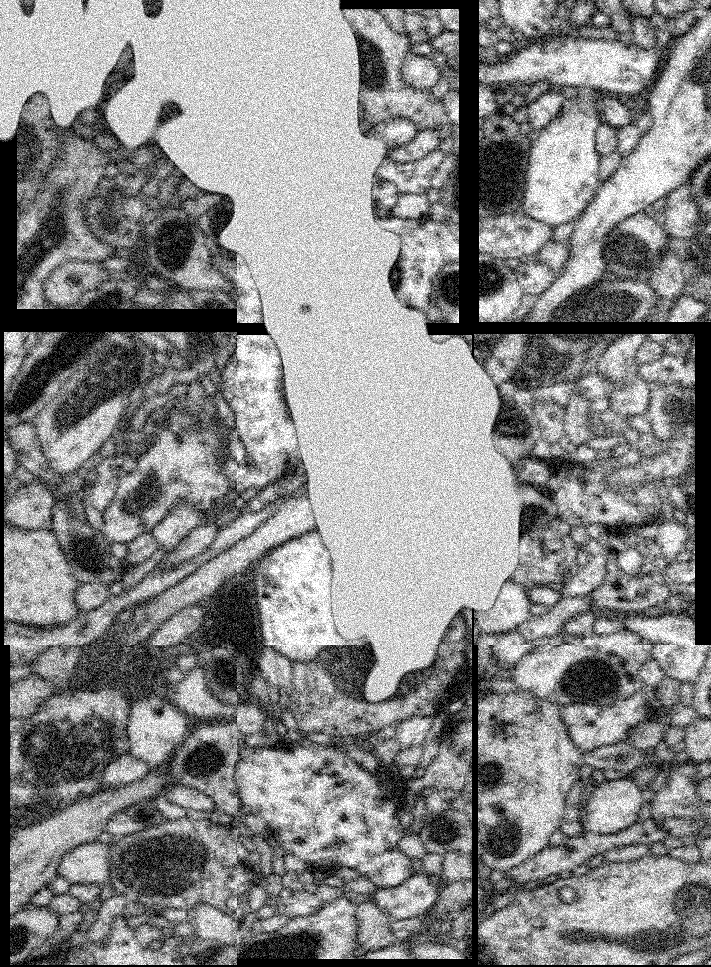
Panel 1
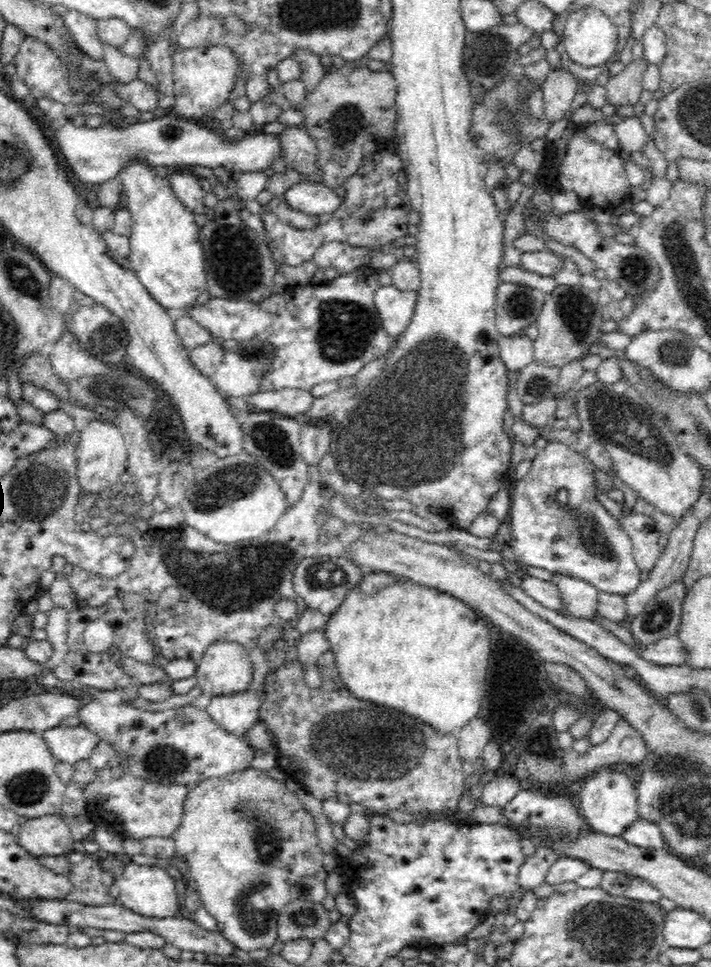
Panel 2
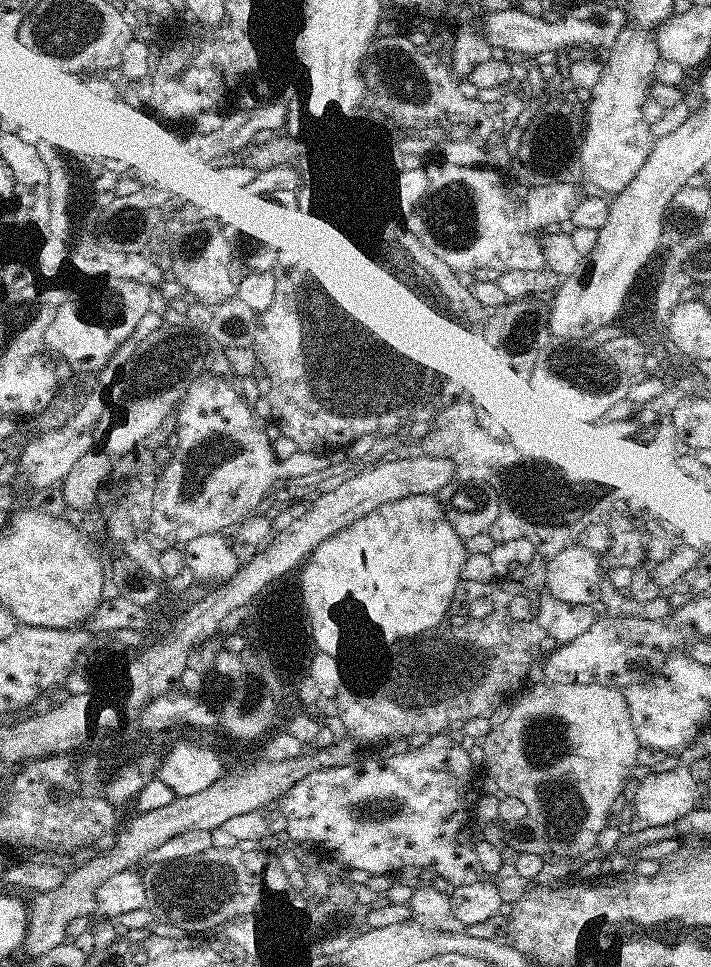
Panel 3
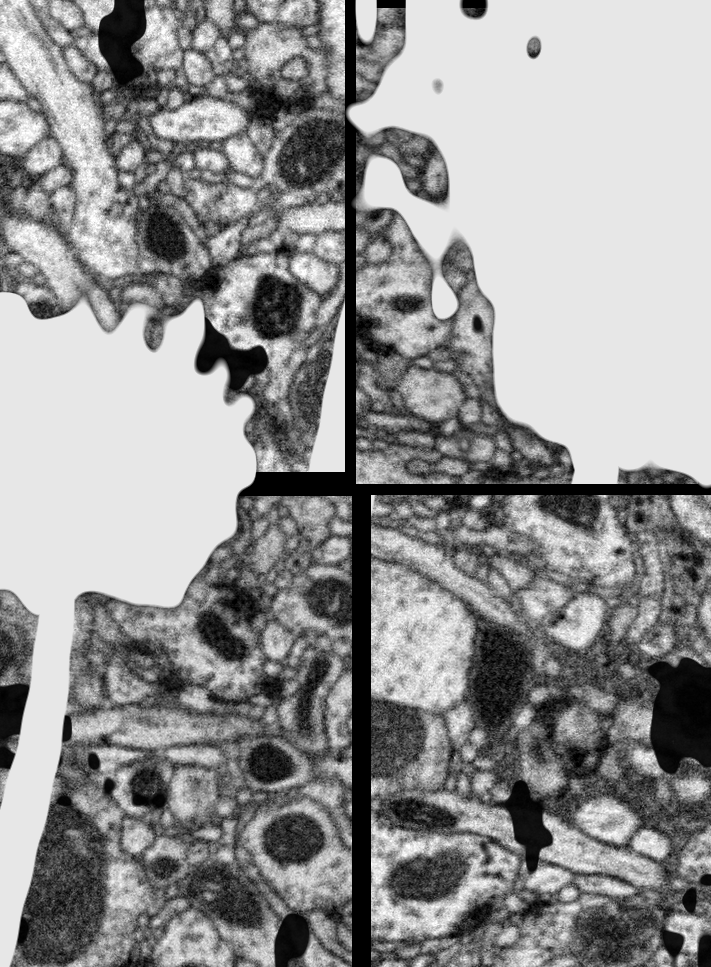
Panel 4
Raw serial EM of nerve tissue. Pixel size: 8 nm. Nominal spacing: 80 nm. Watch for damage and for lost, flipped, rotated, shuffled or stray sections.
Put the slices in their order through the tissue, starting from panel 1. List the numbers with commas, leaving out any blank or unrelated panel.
1, 2, 3, 4

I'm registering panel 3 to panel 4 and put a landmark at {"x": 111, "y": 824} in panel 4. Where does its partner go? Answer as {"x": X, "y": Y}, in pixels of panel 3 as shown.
{"x": 286, "y": 273}

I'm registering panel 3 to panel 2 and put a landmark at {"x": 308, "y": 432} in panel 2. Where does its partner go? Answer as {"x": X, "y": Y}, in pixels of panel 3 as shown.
{"x": 493, "y": 317}

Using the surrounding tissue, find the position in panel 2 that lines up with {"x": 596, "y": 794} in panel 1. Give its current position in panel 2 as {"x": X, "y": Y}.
{"x": 162, "y": 879}

